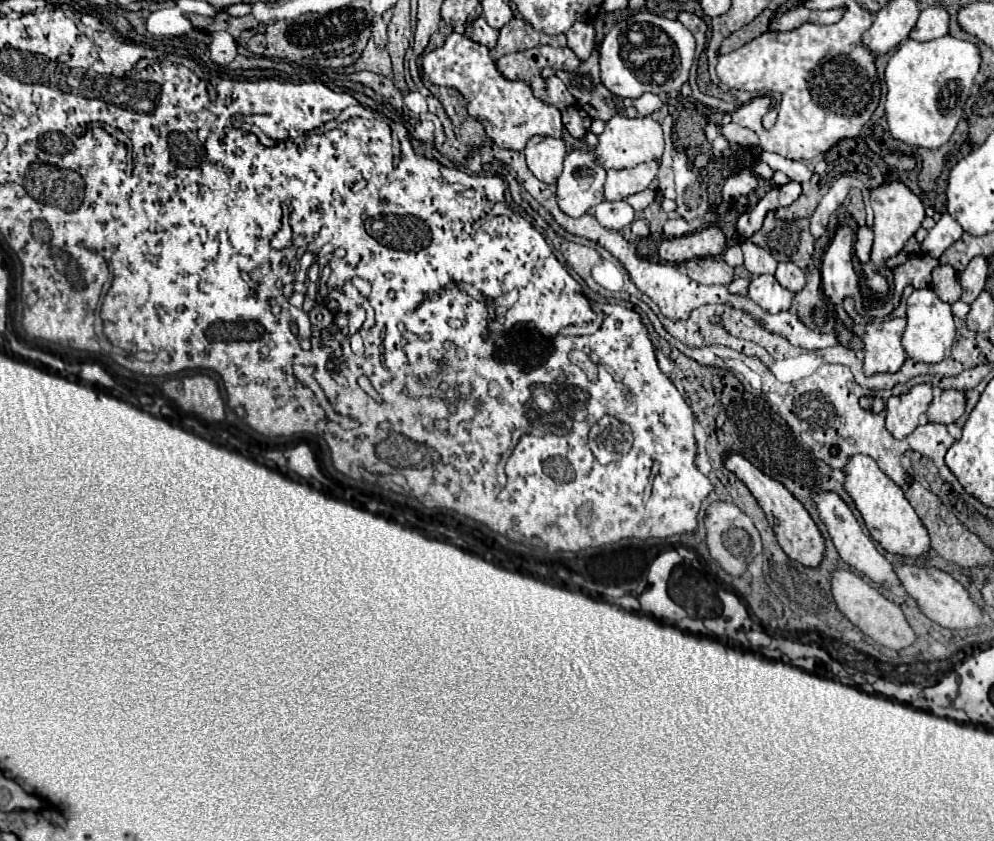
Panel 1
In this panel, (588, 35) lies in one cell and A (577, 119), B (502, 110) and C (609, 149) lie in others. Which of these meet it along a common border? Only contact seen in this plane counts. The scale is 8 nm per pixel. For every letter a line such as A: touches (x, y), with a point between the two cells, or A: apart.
A: apart
B: apart
C: apart

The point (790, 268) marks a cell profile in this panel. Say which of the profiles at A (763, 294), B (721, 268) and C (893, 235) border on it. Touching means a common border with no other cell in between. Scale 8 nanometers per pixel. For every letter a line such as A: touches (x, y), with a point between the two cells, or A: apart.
A: touches (782, 285)
B: apart
C: apart

